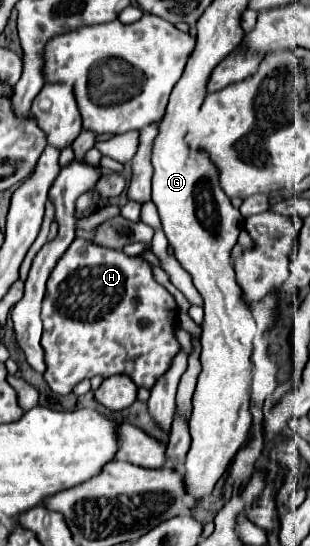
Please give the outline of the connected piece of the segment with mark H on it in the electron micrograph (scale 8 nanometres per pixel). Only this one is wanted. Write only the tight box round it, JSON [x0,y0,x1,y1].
[41,237,179,395]

